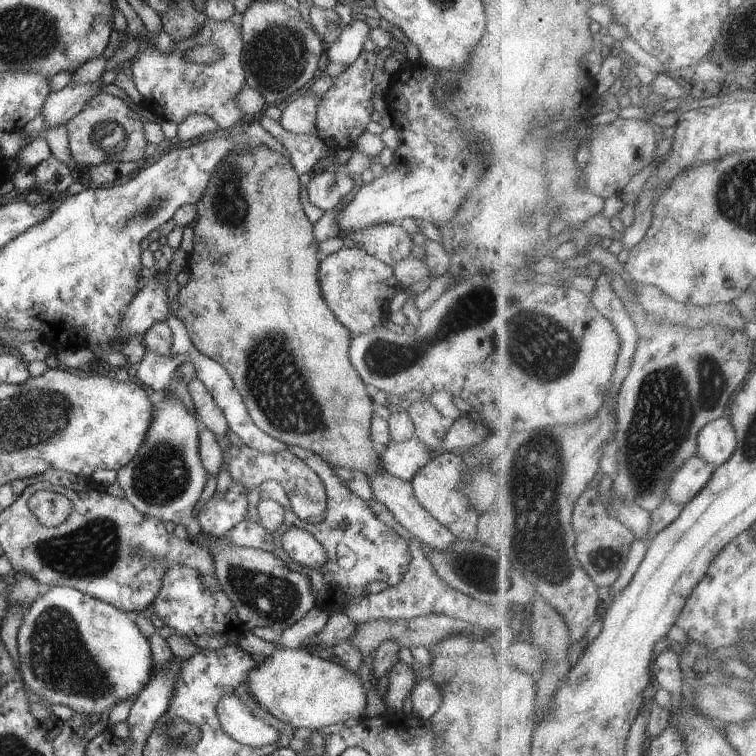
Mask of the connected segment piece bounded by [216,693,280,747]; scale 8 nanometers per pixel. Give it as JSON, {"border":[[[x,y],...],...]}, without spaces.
{"border":[[[225,693],[216,705],[220,728],[236,742],[251,747],[272,744],[280,736],[279,730],[267,725],[232,693]]]}

